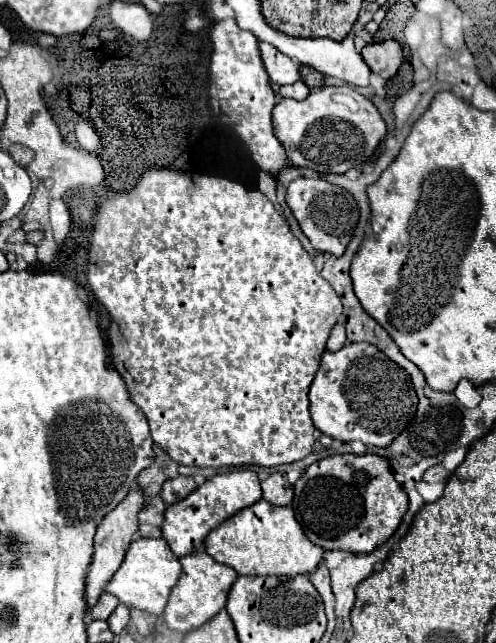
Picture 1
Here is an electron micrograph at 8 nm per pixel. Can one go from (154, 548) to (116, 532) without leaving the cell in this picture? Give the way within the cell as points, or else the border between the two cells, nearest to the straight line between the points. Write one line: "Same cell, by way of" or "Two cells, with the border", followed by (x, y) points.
Two cells, with the border (105, 592), (107, 584), (114, 576), (114, 573), (120, 568), (128, 552), (128, 547), (133, 541)

